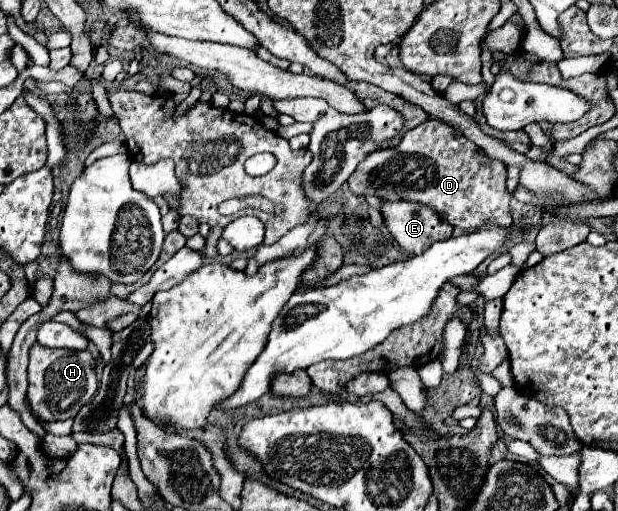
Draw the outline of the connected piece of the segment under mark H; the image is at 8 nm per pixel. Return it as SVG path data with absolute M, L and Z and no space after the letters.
M34 343L30 349L28 383L30 407L42 421L64 421L76 417L98 389L94 359L88 351L44 349L38 343Z

